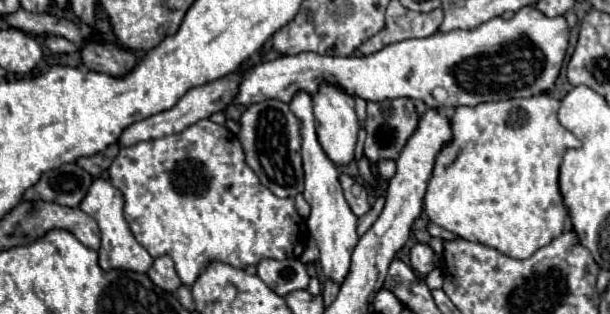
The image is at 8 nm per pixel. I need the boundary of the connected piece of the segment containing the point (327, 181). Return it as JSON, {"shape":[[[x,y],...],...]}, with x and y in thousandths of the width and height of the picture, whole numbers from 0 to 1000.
{"shape":[[[489,293],[482,318],[475,325],[475,350],[492,376],[495,389],[495,510],[498,510],[498,631],[508,650],[511,675],[502,701],[508,752],[518,764],[525,796],[525,854],[531,879],[544,898],[561,904],[570,860],[574,860],[574,815],[587,771],[584,745],[584,688],[577,682],[574,656],[567,650],[567,631],[561,618],[561,592],[554,580],[554,541],[548,516],[531,490],[521,439],[518,439],[518,401],[515,401],[515,363],[511,363],[511,312],[502,293]]]}

